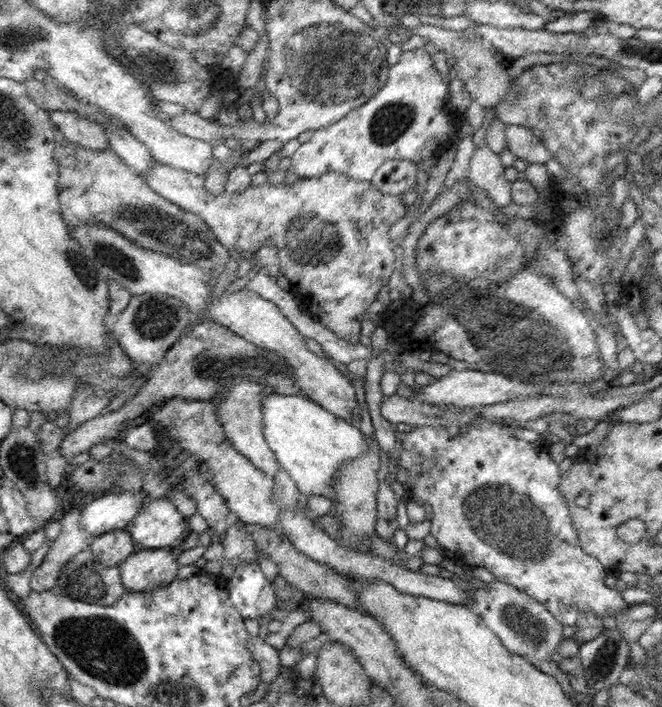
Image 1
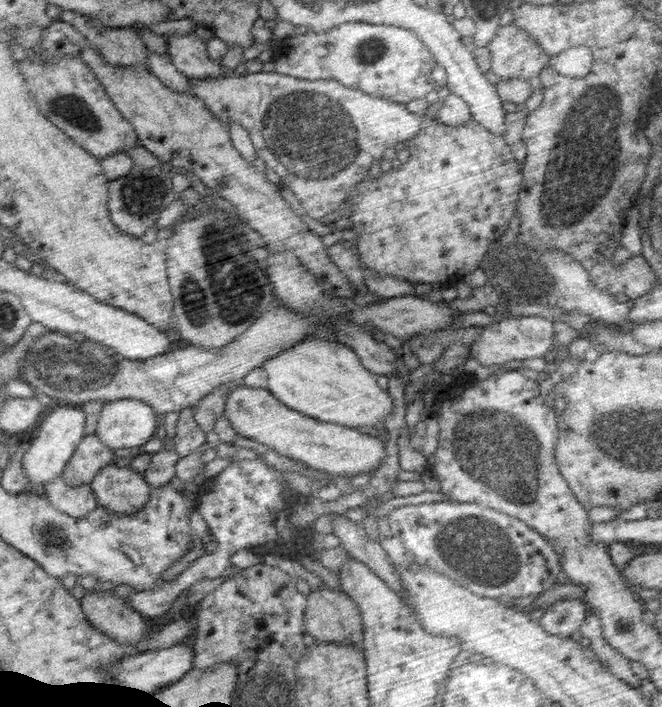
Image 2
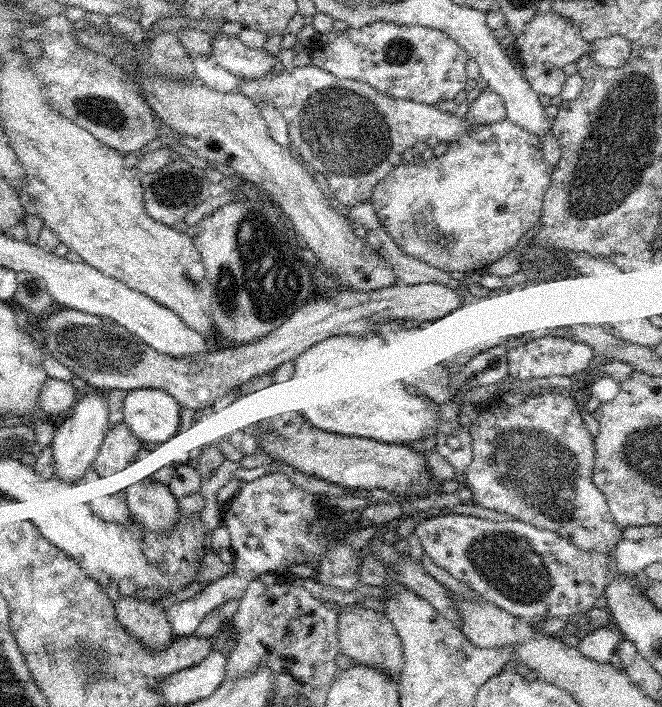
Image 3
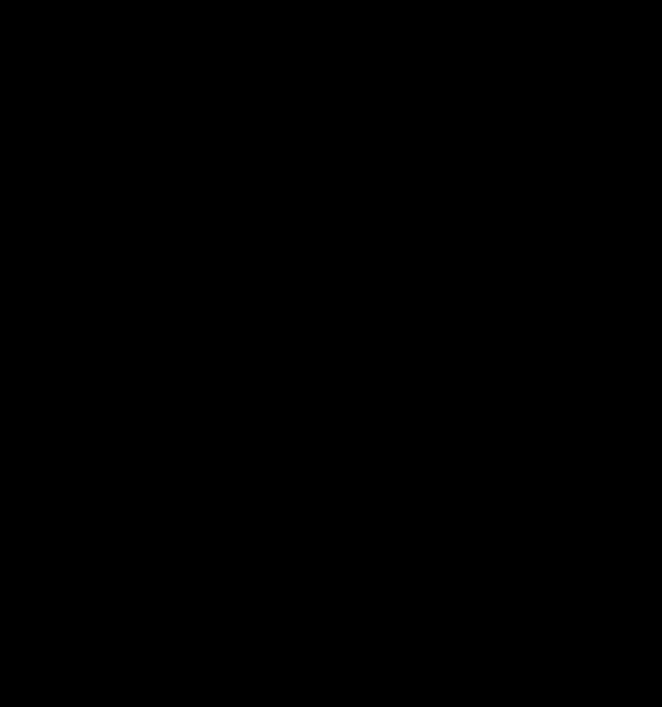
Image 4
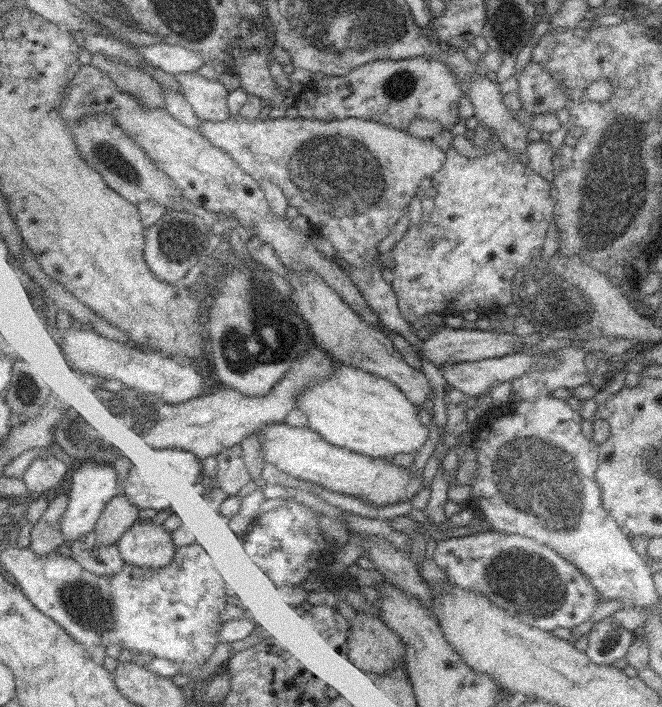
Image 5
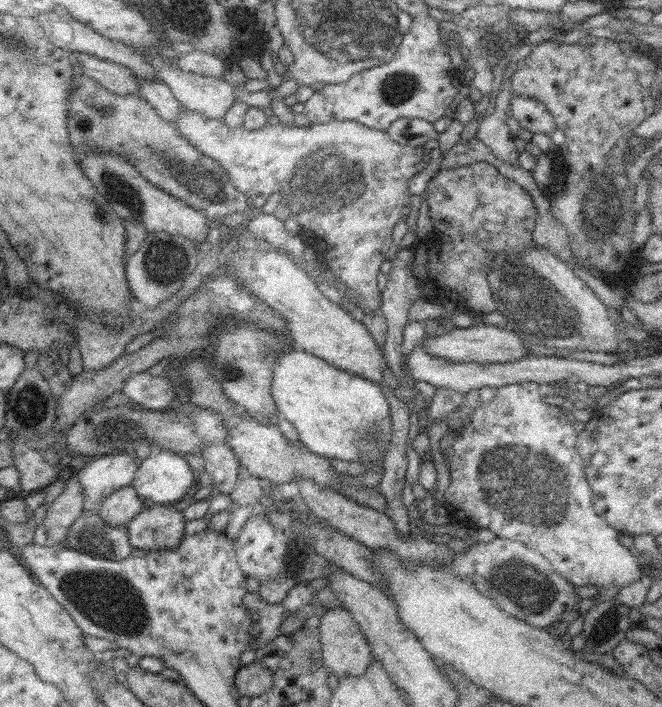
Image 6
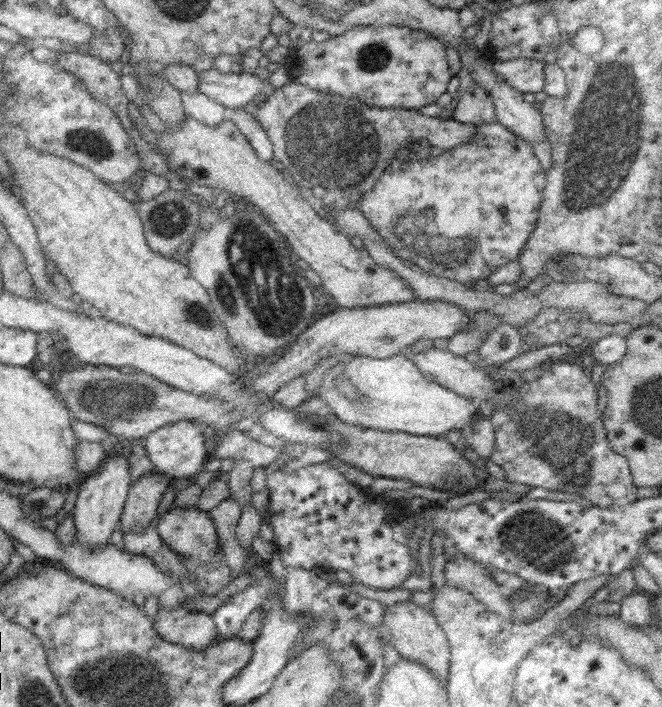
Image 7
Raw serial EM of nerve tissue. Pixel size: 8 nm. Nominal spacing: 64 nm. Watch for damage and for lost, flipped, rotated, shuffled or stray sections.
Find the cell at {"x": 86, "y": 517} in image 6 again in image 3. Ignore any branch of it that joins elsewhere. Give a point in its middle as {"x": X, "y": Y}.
{"x": 109, "y": 509}

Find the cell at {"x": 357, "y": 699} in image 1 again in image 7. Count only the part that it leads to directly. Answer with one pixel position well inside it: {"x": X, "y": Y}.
{"x": 413, "y": 631}

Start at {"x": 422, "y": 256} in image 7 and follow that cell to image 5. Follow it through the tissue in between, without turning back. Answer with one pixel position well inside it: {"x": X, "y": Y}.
{"x": 490, "y": 215}

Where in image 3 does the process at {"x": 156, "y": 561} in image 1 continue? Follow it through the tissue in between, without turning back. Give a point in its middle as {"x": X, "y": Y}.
{"x": 149, "y": 504}

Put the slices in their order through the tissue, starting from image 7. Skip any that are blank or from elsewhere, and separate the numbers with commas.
7, 3, 2, 5, 6, 1

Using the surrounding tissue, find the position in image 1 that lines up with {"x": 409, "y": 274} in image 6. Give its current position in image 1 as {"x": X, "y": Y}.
{"x": 387, "y": 332}

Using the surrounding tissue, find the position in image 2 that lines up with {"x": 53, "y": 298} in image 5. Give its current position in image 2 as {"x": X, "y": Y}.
{"x": 11, "y": 252}

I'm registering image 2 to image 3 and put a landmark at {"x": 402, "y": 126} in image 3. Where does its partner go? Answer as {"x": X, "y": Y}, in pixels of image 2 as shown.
{"x": 370, "y": 127}

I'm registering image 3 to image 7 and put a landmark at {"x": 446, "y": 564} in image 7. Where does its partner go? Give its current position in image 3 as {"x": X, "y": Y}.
{"x": 412, "y": 576}

